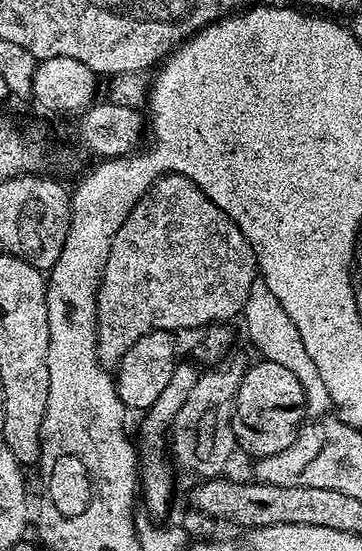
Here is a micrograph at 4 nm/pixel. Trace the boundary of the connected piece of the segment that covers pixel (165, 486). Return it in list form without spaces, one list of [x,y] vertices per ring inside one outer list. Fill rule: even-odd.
[[[178,363],[174,367],[174,375],[170,375],[170,384],[158,395],[157,401],[143,414],[140,421],[140,441],[138,437],[138,485],[142,490],[142,505],[147,516],[153,519],[164,519],[168,508],[172,505],[172,469],[170,464],[170,441],[166,434],[171,430],[178,411],[182,411],[182,403],[186,403],[186,395],[194,391],[194,383],[198,369],[192,365]]]

